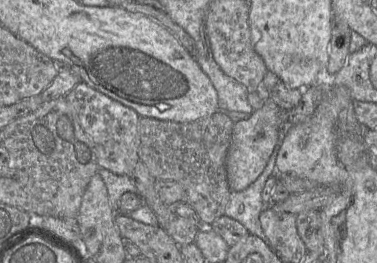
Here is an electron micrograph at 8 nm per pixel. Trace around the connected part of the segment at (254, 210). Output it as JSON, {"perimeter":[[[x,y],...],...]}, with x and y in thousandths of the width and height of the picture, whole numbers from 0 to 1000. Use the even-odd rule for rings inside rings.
{"perimeter":[[[737,559],[724,582],[690,669],[650,722],[610,738],[597,791],[597,821],[634,840],[663,890],[687,897],[716,939],[716,920],[698,882],[690,848],[690,810],[711,783],[695,757],[695,726],[711,677],[732,654],[732,597]]]}

